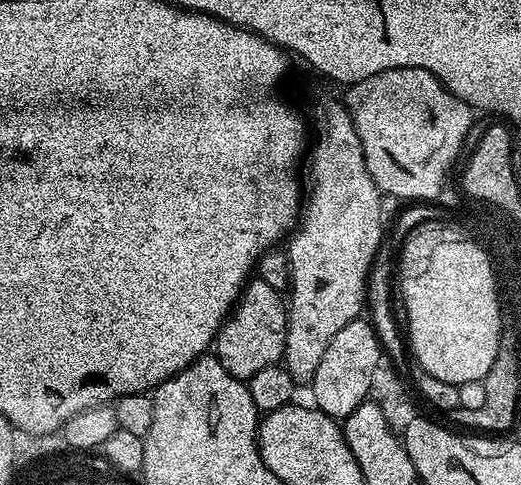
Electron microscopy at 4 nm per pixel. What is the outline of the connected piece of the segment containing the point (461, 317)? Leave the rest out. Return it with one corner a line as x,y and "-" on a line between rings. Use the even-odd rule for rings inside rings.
419,233
406,241
397,258
397,290
403,293
407,309
405,334
414,361
438,380
460,388
466,382
482,383
493,368
496,330
500,330
487,261
467,242
439,238
435,233
-
407,266
423,266
423,270
407,274

